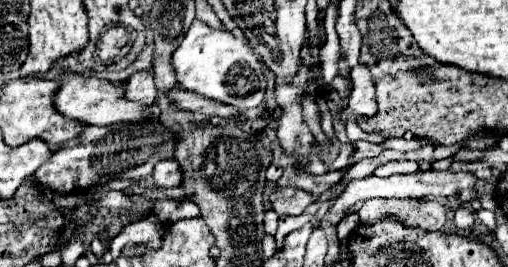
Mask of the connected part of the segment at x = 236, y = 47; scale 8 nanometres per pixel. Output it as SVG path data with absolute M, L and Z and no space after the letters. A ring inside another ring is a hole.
M194 20L182 44L172 54L172 68L178 86L200 96L232 104L240 110L256 108L264 100L266 78L262 74L258 54L228 30L212 30L204 22Z

